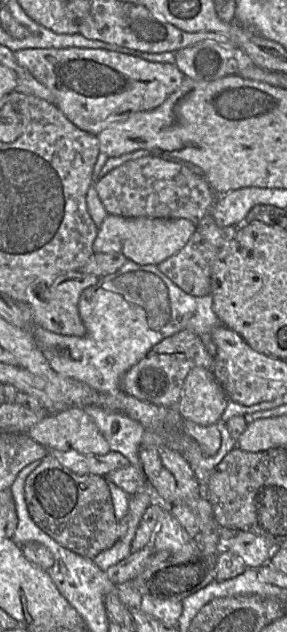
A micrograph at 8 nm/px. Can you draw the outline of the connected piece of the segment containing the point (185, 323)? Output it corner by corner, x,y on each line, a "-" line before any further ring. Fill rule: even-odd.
127,260
116,272
99,277
94,285
82,291
78,311
86,328
83,336
53,333
36,324
32,336
55,372
100,392
119,392
122,376
154,345
181,330
196,334
208,353
216,355
211,332
222,324
213,311
212,295
185,293
157,265
139,265

